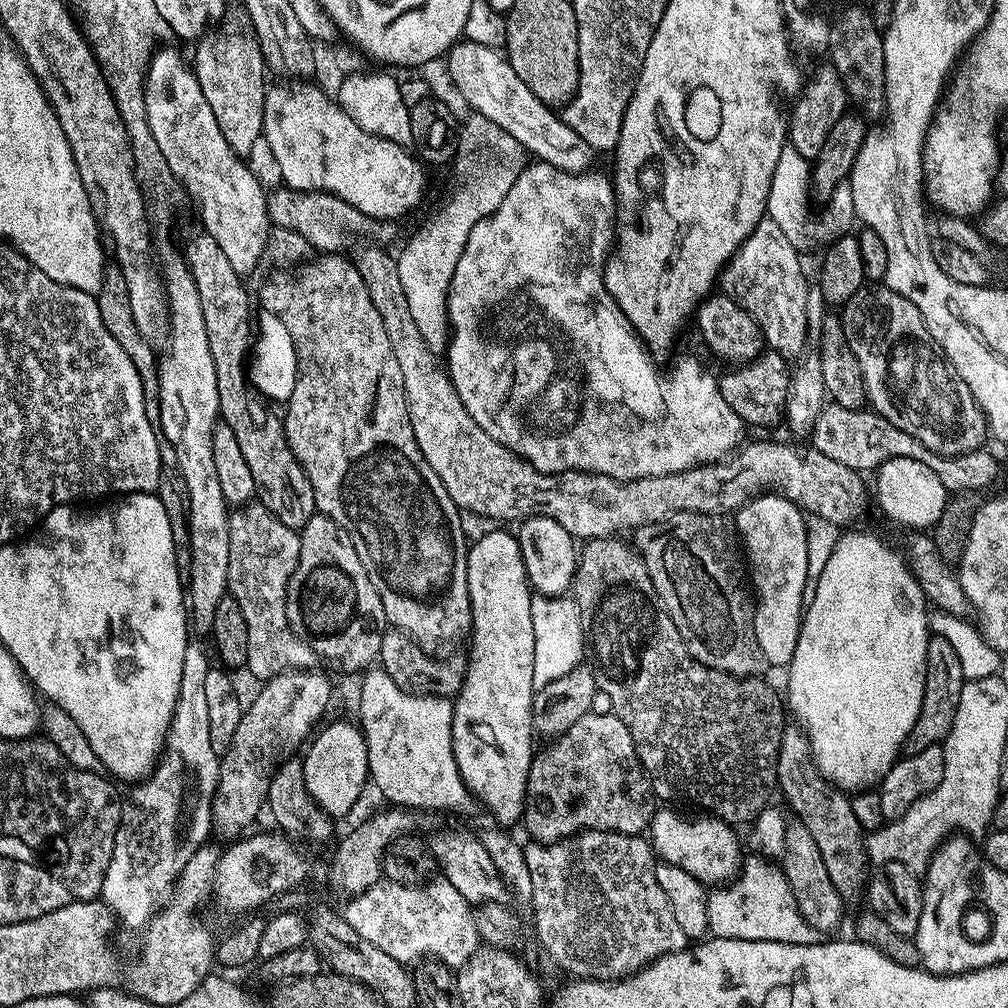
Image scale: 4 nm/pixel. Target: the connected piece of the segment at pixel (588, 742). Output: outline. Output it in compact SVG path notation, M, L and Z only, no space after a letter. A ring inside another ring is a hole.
M588 712L578 718L570 730L544 746L548 748L541 752L539 749L533 755L524 791L522 825L535 843L553 844L582 832L621 832L627 836L638 836L651 825L654 811L652 786L640 765L630 730L619 716L605 712Z

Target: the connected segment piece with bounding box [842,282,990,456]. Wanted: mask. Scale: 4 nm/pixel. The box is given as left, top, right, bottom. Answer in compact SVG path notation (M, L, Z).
M872 282L856 291L854 298L843 304L842 319L846 342L854 358L858 358L860 379L871 411L886 418L886 422L894 422L898 430L906 430L906 434L916 436L922 446L934 450L940 456L960 456L963 452L974 452L985 447L984 439L990 436L988 420L978 406L970 386L962 382L956 367L946 359L936 344L918 306L902 298L902 294L890 290L887 284Z

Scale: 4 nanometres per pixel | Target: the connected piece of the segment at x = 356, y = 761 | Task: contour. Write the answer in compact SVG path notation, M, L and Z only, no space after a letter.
M336 720L333 724L327 724L319 729L320 737L318 732L307 745L308 753L302 756L302 763L306 774L306 790L310 790L314 802L322 806L326 815L339 818L347 814L364 784L370 780L367 748L363 733L353 721L351 724L348 720Z

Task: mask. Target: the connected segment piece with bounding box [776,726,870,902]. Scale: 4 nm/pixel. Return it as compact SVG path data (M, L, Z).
M788 726L784 729L776 759L776 783L779 795L781 792L785 802L792 807L791 815L800 820L806 830L810 830L818 851L822 853L822 862L826 862L830 882L834 882L838 894L845 902L852 902L866 888L864 867L870 864L866 836L858 818L854 818L851 799L817 770L810 742L799 727Z

